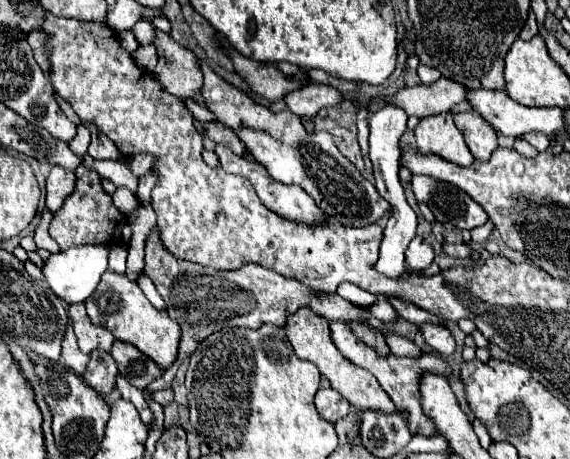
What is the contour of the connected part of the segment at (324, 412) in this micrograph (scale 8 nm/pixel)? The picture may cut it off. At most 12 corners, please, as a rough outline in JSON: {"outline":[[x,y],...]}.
{"outline":[[319,389],[315,407],[319,415],[337,423],[349,403],[333,389]]}

